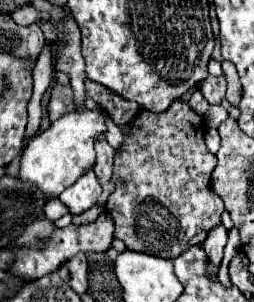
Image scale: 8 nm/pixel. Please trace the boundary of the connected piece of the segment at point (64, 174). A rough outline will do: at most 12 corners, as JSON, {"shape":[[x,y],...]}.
{"shape":[[73,110],[27,142],[19,176],[59,192],[95,166],[107,114]]}

